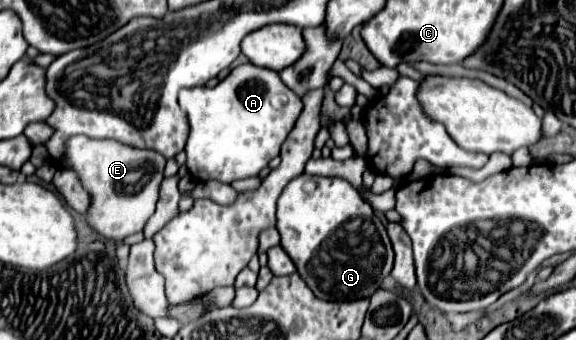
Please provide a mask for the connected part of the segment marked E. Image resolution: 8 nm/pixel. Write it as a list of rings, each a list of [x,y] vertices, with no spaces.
[[[78,135],[66,141],[66,165],[78,175],[82,187],[90,193],[92,203],[86,213],[86,223],[98,235],[122,241],[144,229],[156,209],[158,189],[164,179],[166,159],[162,159],[160,153],[154,153],[154,149],[134,149],[114,139],[90,139]]]

